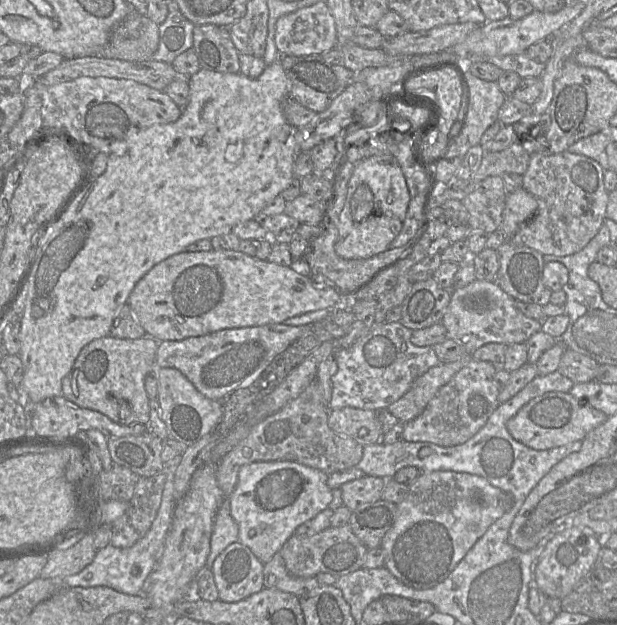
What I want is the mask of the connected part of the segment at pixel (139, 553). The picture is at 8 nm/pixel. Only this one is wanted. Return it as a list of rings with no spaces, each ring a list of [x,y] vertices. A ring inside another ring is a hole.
[[[177,455],[172,460],[164,463],[163,471],[166,475],[166,481],[162,493],[161,505],[151,528],[146,535],[137,541],[132,547],[117,548],[108,544],[103,549],[97,550],[94,560],[86,566],[81,572],[75,575],[66,576],[64,584],[69,587],[95,587],[106,586],[118,592],[128,595],[144,594],[142,586],[148,575],[153,571],[158,563],[164,548],[164,543],[172,523],[174,508],[176,506],[174,491],[174,473],[181,463],[182,456]],[[137,566],[140,573],[135,576],[132,574],[132,568]]]

